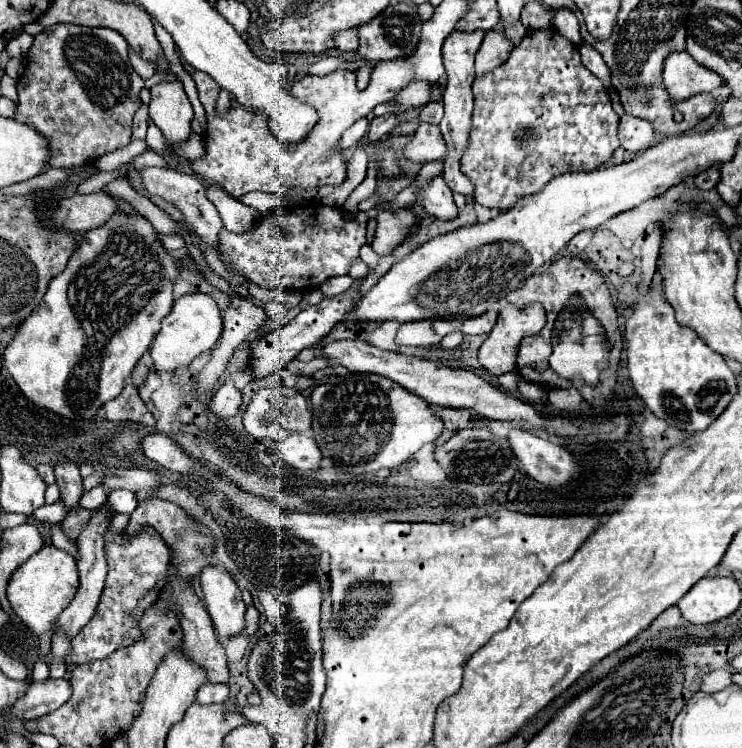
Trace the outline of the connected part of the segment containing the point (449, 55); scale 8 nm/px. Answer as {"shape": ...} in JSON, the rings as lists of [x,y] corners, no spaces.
{"shape":[[[452,31],[450,37],[444,41],[444,69],[446,69],[446,77],[448,77],[448,85],[444,91],[444,117],[440,121],[440,129],[442,135],[446,139],[448,145],[448,153],[444,157],[444,179],[450,185],[452,191],[458,191],[462,195],[470,195],[472,197],[472,183],[470,179],[460,171],[460,157],[464,147],[468,145],[468,133],[470,133],[470,115],[472,115],[472,83],[474,83],[474,55],[480,49],[484,39],[484,31]]]}

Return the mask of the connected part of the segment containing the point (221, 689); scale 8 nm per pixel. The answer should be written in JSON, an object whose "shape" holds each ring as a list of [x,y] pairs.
{"shape":[[[206,683],[196,695],[196,701],[202,705],[224,703],[226,699],[228,699],[228,685],[214,685],[214,683]]]}

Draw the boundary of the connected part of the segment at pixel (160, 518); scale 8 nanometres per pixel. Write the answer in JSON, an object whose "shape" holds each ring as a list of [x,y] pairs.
{"shape":[[[146,499],[146,501],[140,501],[138,507],[134,509],[134,513],[130,515],[130,523],[126,527],[128,533],[138,533],[142,527],[154,527],[162,539],[168,543],[168,547],[172,549],[172,557],[174,557],[174,563],[178,567],[178,573],[184,575],[186,579],[194,581],[200,571],[210,565],[210,561],[206,559],[204,553],[212,553],[212,543],[214,543],[214,537],[212,533],[204,527],[204,525],[198,525],[196,521],[192,521],[178,505],[170,503],[170,501],[162,501],[162,499]]]}

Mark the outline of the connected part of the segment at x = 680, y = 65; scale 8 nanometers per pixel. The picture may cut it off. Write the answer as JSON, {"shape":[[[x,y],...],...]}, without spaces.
{"shape":[[[672,51],[666,57],[662,79],[672,105],[678,105],[698,93],[710,93],[724,83],[720,75],[700,67],[686,51]]]}

